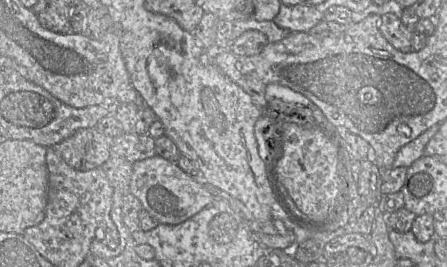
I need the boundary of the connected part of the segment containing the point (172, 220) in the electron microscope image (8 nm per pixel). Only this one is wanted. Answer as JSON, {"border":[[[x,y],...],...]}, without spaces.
{"border":[[[158,155],[132,164],[130,193],[143,205],[159,223],[178,225],[186,222],[215,200],[215,192],[203,181],[184,172],[177,163]]]}

